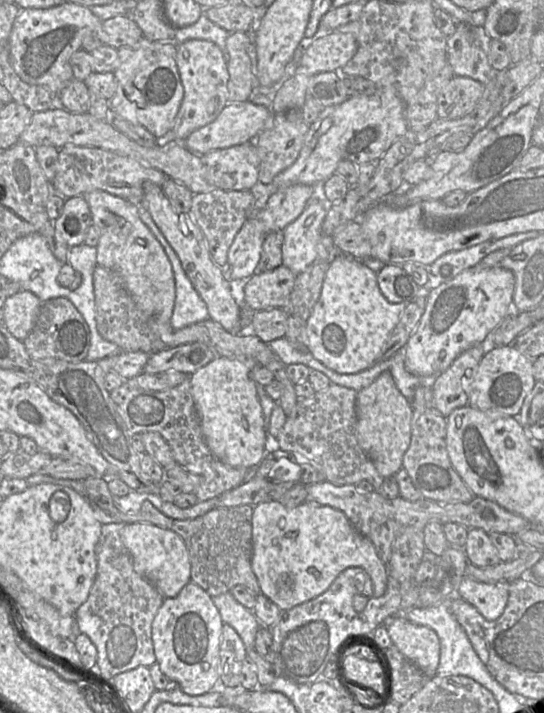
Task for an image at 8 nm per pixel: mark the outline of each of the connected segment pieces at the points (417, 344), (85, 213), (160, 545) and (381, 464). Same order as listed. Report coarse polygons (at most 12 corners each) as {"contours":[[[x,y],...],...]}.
{"contours":[[[470,268],[428,290],[402,353],[437,376],[513,304],[514,274]],[[84,196],[65,199],[53,224],[69,248],[94,225]],[[125,524],[134,569],[164,598],[190,582],[190,559],[175,532]],[[390,372],[357,392],[356,436],[382,477],[402,468],[413,409]]]}

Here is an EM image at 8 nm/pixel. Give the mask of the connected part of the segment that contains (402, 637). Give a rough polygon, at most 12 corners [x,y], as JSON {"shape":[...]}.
{"shape":[[396,615],[385,623],[394,646],[427,678],[440,642],[429,627]]}

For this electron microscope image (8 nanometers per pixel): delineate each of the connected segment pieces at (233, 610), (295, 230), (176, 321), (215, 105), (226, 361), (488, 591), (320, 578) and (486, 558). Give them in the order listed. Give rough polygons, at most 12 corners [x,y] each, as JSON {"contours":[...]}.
{"contours":[[[230,591],[213,597],[223,624],[254,648],[262,624]],[[326,202],[283,230],[282,265],[294,274],[339,254],[322,233]],[[145,207],[144,224],[172,265],[176,297],[170,325],[178,330],[208,320],[206,303]],[[208,40],[177,43],[183,143],[228,104],[229,73]],[[216,356],[190,375],[205,442],[256,468],[267,435],[254,360]],[[465,576],[457,595],[488,621],[504,612],[511,581]],[[253,506],[252,569],[282,611],[387,564],[343,512]],[[469,529],[463,547],[468,562],[491,567],[501,562],[489,535]]]}

